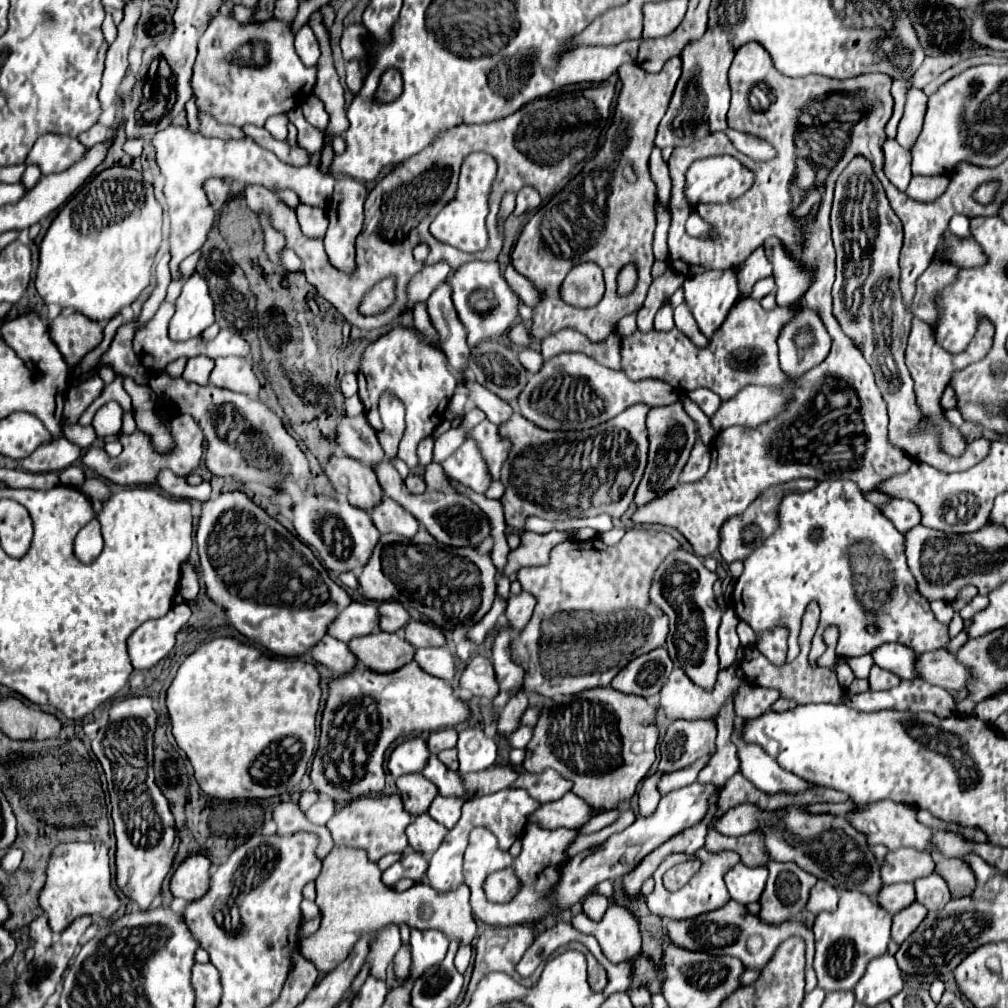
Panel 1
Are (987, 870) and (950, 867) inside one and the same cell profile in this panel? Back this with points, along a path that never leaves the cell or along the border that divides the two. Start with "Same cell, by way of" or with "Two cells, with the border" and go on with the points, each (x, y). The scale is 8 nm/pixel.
Two cells, with the border (961, 857), (961, 859), (965, 861), (967, 865), (969, 865), (971, 870), (973, 870), (973, 873), (976, 877), (977, 885)

